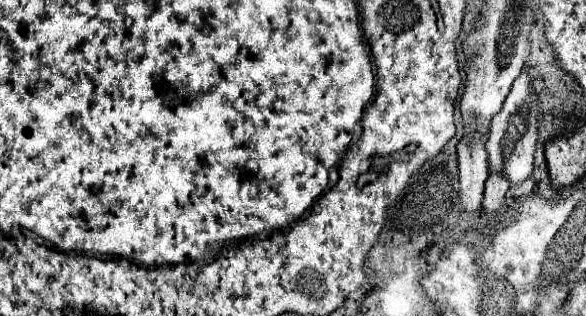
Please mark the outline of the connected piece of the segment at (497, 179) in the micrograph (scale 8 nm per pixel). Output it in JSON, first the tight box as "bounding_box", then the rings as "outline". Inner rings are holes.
{"bounding_box":[482,171,510,215],"outline":[[[490,171],[490,177],[486,179],[486,191],[484,191],[484,201],[482,201],[482,207],[486,213],[490,215],[496,215],[496,211],[502,209],[502,201],[504,201],[504,195],[506,191],[510,189],[510,181],[504,173],[496,173],[496,171]]]}

